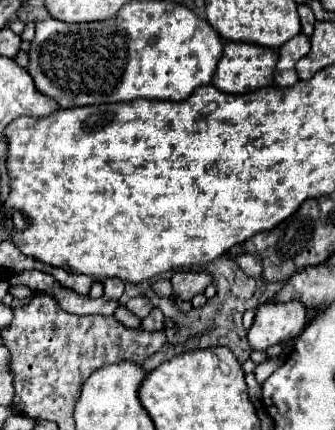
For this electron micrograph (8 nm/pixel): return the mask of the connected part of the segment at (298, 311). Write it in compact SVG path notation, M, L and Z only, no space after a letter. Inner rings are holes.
M299 300L267 302L257 308L247 340L253 350L267 350L273 344L297 338L305 328L305 306Z

